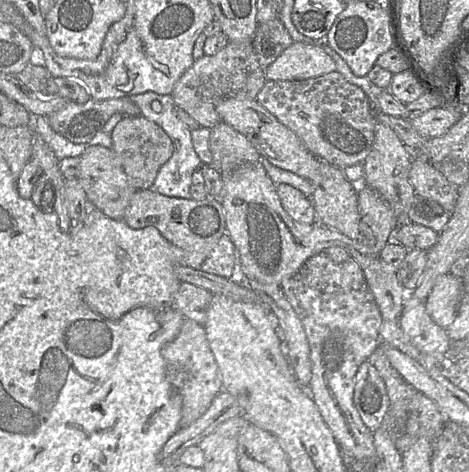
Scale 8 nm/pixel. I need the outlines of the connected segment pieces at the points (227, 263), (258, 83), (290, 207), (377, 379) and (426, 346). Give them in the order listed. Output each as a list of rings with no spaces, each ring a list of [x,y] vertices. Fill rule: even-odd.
[[[227,233],[221,236],[210,255],[201,264],[200,270],[227,279],[237,276],[238,254]]]
[[[229,41],[217,54],[195,60],[175,84],[172,97],[200,127],[212,129],[222,122],[216,110],[220,101],[228,98],[256,100],[267,81],[266,69],[261,66],[253,44]]]
[[[288,184],[277,185],[277,194],[284,210],[294,221],[306,225],[317,223],[317,215],[309,196]]]
[[[368,360],[355,374],[353,402],[367,428],[374,433],[388,412],[390,400],[384,380]]]
[[[406,299],[398,323],[421,351],[449,355],[452,340],[447,330],[437,325],[428,315],[425,301]]]

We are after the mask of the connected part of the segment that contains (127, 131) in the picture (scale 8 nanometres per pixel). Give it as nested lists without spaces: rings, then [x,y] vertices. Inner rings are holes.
[[[124,116],[111,133],[112,150],[121,161],[123,170],[136,189],[149,189],[160,169],[174,152],[174,144],[168,134],[156,123],[144,116]]]

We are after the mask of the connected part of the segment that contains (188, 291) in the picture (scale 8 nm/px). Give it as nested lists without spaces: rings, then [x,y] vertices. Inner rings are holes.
[[[180,282],[174,302],[185,319],[193,320],[203,326],[212,298],[213,294],[203,287]]]

